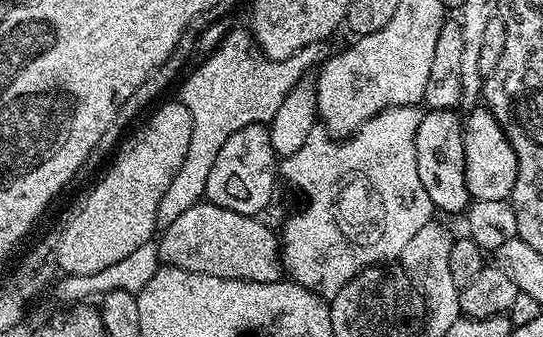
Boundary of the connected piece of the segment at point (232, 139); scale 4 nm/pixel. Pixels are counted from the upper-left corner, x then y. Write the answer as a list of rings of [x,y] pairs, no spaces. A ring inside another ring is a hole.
[[[267,124],[242,127],[242,131],[234,131],[225,136],[225,141],[218,145],[216,158],[206,175],[204,197],[218,207],[226,207],[226,211],[238,211],[242,215],[255,217],[263,214],[263,209],[272,201],[272,192],[278,182],[278,158],[270,143]]]

